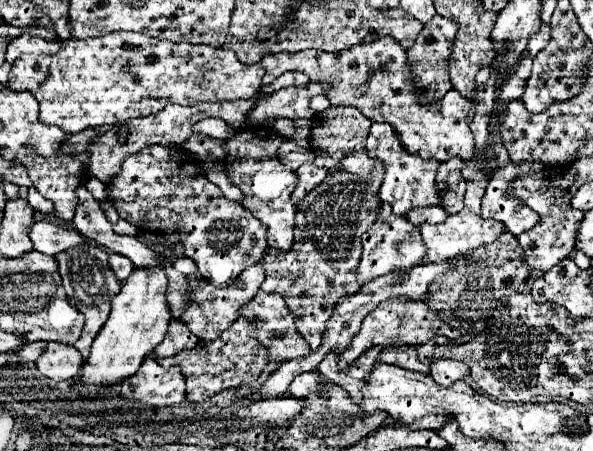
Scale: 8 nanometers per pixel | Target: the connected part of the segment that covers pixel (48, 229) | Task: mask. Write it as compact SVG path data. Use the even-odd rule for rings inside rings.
M34 221L28 229L28 235L34 243L34 249L46 255L58 255L60 251L84 241L84 237L78 231L58 227L50 221Z

